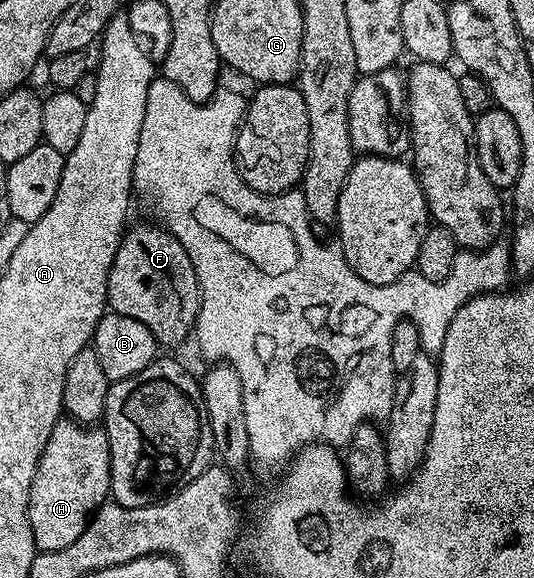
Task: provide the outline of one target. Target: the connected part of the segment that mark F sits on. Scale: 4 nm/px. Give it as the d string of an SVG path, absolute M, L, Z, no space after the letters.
M132 224L130 228L123 234L123 242L119 244L117 255L113 259L113 267L109 271L109 279L107 280L107 304L110 312L120 313L121 315L129 315L133 319L137 319L141 323L145 323L145 327L149 327L149 331L153 331L156 342L160 346L175 345L178 341L183 341L192 336L195 320L199 314L199 280L193 271L193 263L189 259L189 255L185 251L185 247L181 247L181 243L174 237L173 234L167 232L166 228L155 225L135 225Z

